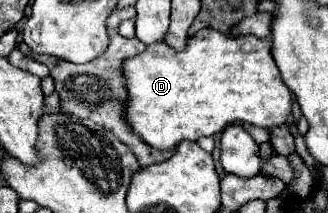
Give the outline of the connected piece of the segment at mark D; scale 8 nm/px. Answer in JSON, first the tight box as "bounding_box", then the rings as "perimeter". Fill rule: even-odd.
{"bounding_box":[122,29,292,151],"perimeter":[[[202,29],[188,39],[186,49],[180,53],[176,53],[166,43],[154,43],[152,47],[146,47],[146,51],[142,51],[140,55],[124,59],[122,75],[128,91],[124,107],[126,123],[132,133],[136,133],[146,145],[160,151],[174,149],[180,139],[196,141],[200,137],[212,137],[234,121],[272,129],[276,125],[284,125],[288,115],[292,113],[292,93],[280,79],[278,67],[270,55],[270,43],[254,35],[230,39],[220,31]]]}

